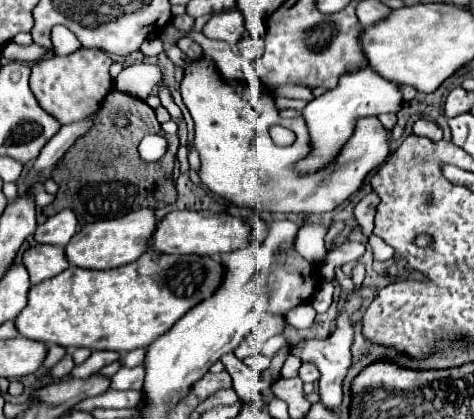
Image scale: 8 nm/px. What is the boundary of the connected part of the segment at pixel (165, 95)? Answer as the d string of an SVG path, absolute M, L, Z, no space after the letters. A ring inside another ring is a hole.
M161 83L161 85L159 85L159 99L161 99L163 107L165 107L165 109L171 113L171 117L173 117L173 119L181 117L181 109L175 105L173 95L171 95L171 89L169 89L165 83Z

